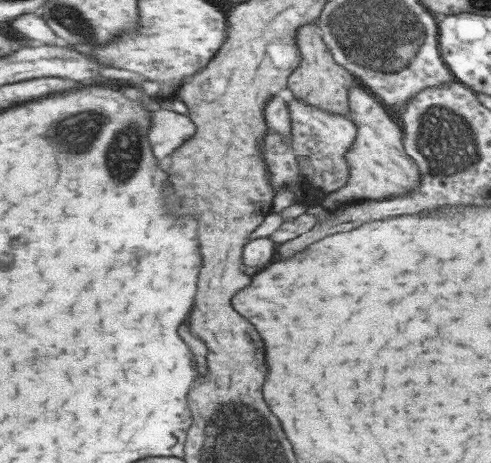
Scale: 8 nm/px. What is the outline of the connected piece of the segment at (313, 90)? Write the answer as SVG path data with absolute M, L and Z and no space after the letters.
M314 23L298 30L301 65L290 75L288 88L299 101L342 116L347 113L347 91L353 88L353 77L347 73L348 69L335 62L335 55L321 35L322 31Z

